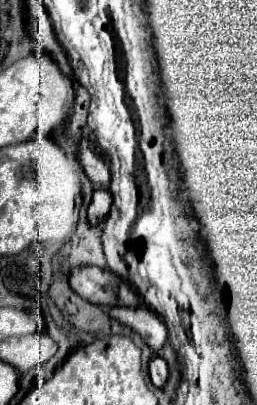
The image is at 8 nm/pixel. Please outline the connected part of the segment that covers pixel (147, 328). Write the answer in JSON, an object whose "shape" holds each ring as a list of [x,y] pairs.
{"shape":[[[112,306],[110,318],[120,324],[126,324],[134,332],[138,332],[152,346],[154,352],[158,352],[168,338],[168,330],[166,330],[164,322],[148,306],[140,306],[140,308]]]}

